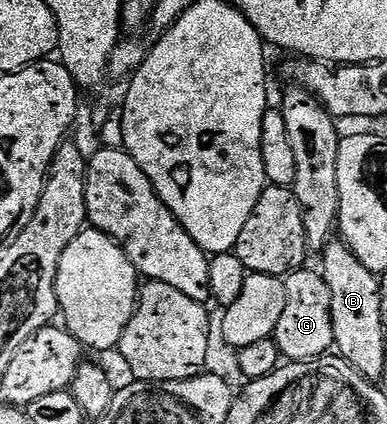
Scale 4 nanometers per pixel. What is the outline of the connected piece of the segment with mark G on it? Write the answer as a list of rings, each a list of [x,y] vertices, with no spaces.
[[[309,270],[295,271],[285,279],[287,305],[283,305],[283,317],[279,317],[279,325],[272,333],[282,356],[295,363],[322,358],[328,352],[325,350],[334,346],[331,289],[327,289],[327,281],[322,277],[320,270]]]

